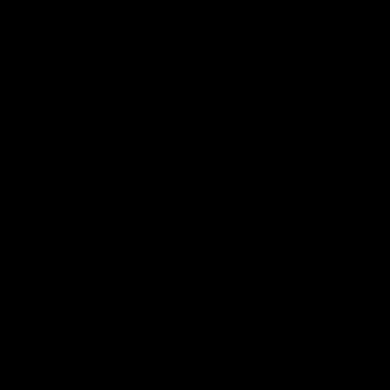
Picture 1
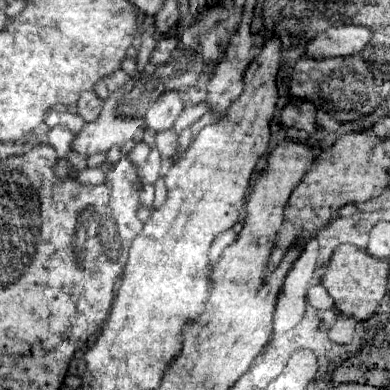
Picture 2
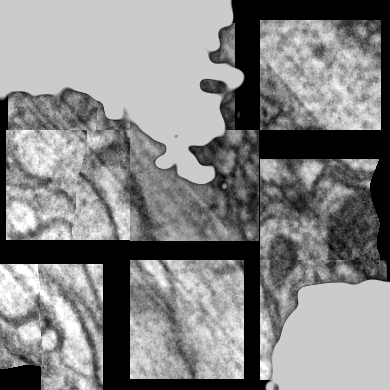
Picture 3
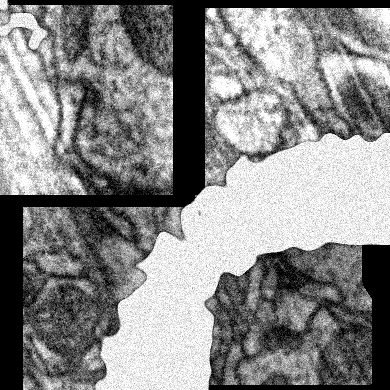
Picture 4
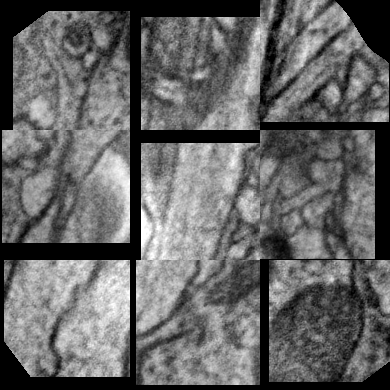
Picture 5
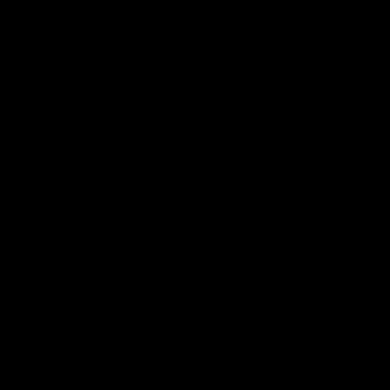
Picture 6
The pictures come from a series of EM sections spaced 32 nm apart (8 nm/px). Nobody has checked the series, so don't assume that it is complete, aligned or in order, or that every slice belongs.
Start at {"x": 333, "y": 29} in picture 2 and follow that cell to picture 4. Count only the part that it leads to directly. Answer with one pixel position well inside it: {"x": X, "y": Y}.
{"x": 61, "y": 264}

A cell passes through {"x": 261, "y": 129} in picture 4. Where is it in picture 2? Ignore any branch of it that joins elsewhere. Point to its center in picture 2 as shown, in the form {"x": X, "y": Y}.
{"x": 358, "y": 282}

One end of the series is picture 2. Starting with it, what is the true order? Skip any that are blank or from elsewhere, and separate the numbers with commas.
2, 3, 5, 4

